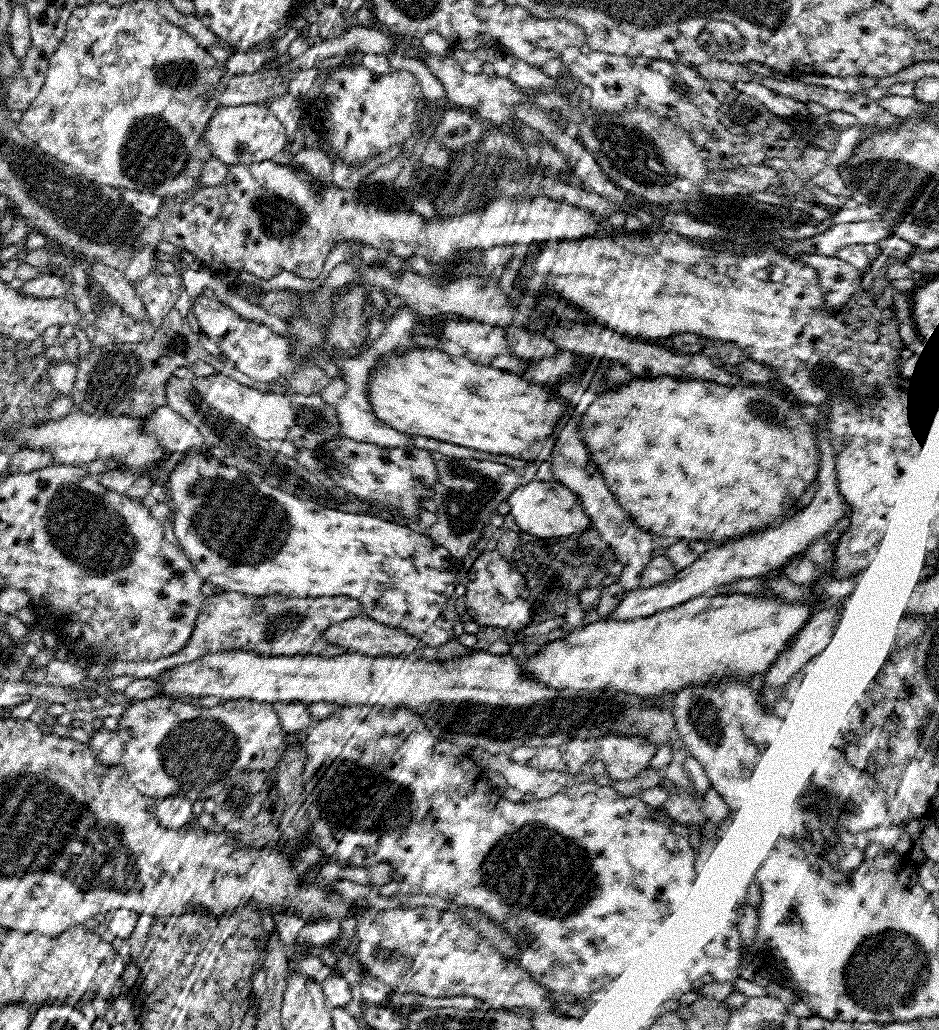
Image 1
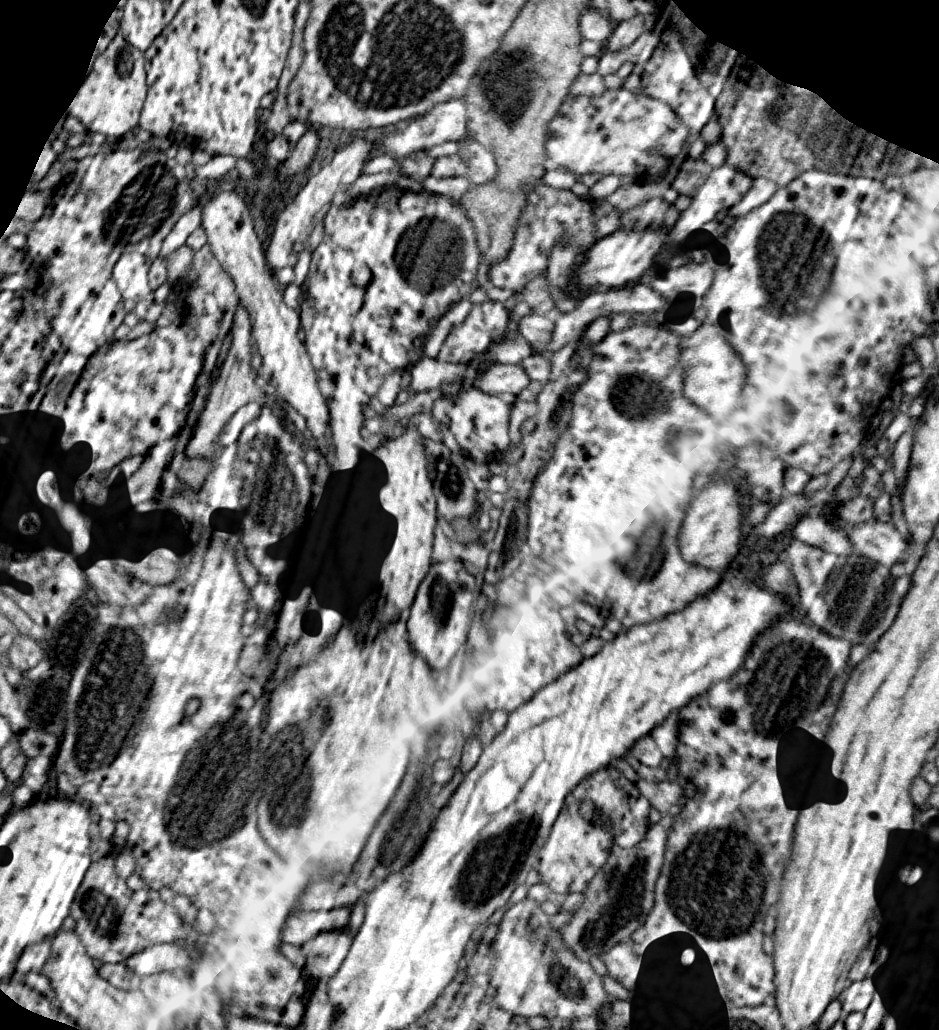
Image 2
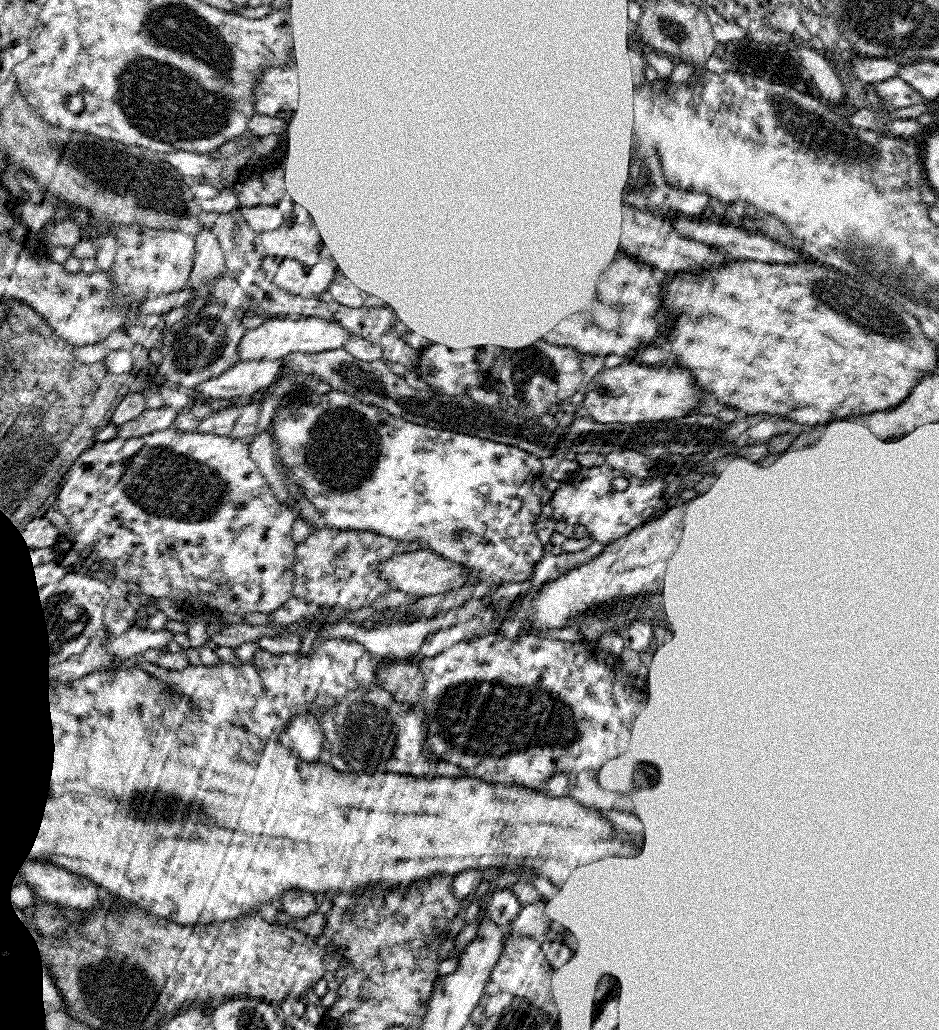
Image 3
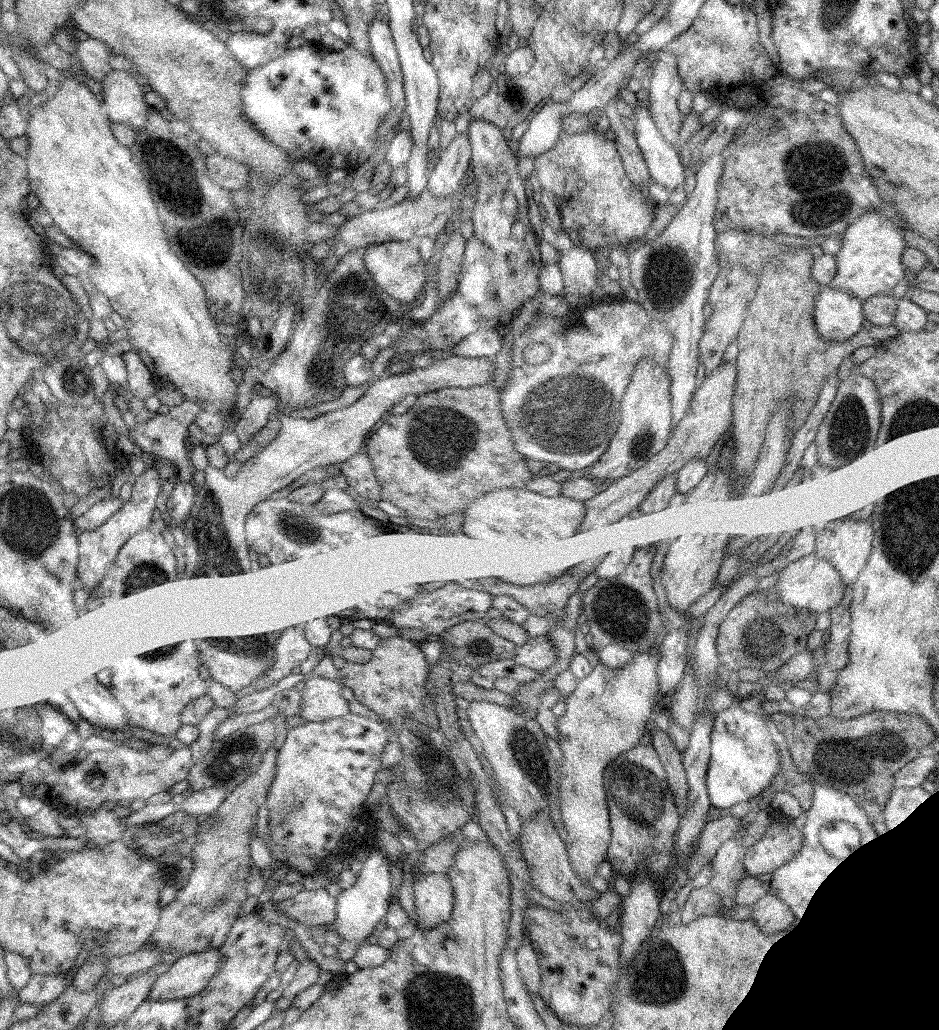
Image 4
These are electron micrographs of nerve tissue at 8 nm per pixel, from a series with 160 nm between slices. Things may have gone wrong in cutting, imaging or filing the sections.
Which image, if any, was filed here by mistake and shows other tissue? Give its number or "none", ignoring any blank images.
4

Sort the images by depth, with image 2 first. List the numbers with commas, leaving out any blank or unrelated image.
2, 3, 1

